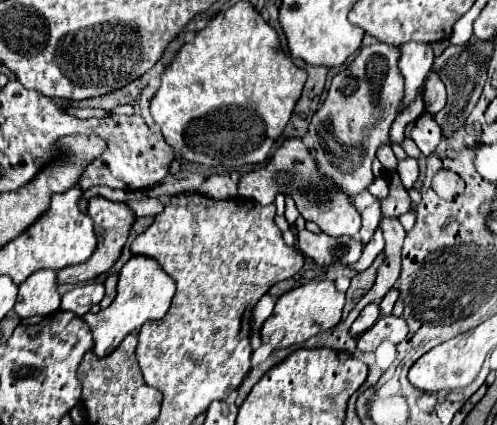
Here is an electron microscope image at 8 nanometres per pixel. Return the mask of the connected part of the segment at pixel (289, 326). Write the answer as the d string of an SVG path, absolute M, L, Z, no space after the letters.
M311 280L299 288L285 292L277 304L273 314L261 328L261 340L268 343L275 350L289 348L293 344L301 344L311 336L325 332L341 322L341 310L345 306L345 294L335 288L331 280Z

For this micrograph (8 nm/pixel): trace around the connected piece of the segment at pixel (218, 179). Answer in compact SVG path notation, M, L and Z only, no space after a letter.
M209 176L199 192L207 198L225 200L225 198L237 198L237 182L233 182L229 176Z

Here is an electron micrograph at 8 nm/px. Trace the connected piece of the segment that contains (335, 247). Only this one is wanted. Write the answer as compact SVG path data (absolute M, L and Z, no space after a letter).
M307 230L297 232L297 248L303 256L325 268L337 262L353 264L361 258L363 246L355 238L331 238L327 234L311 234Z

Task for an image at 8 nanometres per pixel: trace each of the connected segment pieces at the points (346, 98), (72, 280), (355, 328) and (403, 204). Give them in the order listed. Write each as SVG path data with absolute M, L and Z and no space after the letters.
M377 42L361 48L359 56L333 78L327 100L309 124L307 142L315 150L321 172L351 198L373 182L371 164L375 152L379 146L389 144L389 128L401 108L403 78L397 68L397 58L397 46Z
M93 196L89 200L89 208L87 208L87 214L93 218L95 222L95 234L97 234L97 248L93 252L93 256L83 262L83 264L77 264L77 266L67 266L65 270L59 270L57 272L57 282L59 284L81 284L85 280L91 280L91 278L97 278L101 276L103 272L107 272L115 262L117 258L121 256L121 250L127 242L127 236L129 236L129 230L135 222L135 214L133 210L129 210L129 206L125 202L111 202L103 196Z
M367 304L361 314L357 316L357 320L353 322L351 326L351 336L357 336L357 334L363 334L365 330L369 330L377 320L379 320L381 312L379 312L379 306L377 304Z
M397 172L389 174L389 196L381 200L381 210L383 216L401 216L411 208L411 198L405 190L405 186L401 184L401 178Z

